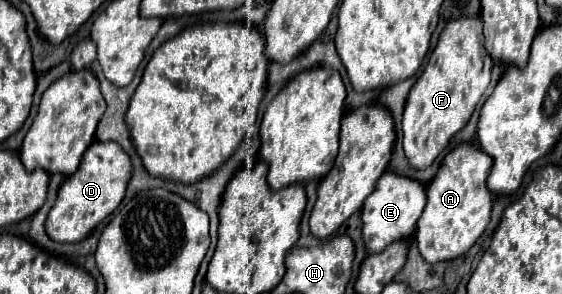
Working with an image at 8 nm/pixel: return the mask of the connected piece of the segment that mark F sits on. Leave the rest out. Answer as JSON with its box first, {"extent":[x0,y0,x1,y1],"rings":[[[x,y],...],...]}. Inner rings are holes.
{"extent":[403,18,493,170],"rings":[[[457,18],[457,20],[447,22],[443,32],[439,34],[439,42],[437,42],[435,50],[429,56],[427,68],[423,70],[423,74],[419,76],[419,80],[413,84],[413,88],[409,92],[405,114],[403,114],[403,148],[405,148],[405,154],[411,160],[413,168],[421,170],[421,168],[431,166],[433,160],[445,150],[451,136],[455,136],[469,122],[477,102],[481,100],[483,92],[489,86],[491,66],[493,66],[493,60],[489,58],[489,54],[483,48],[481,18]]]}

